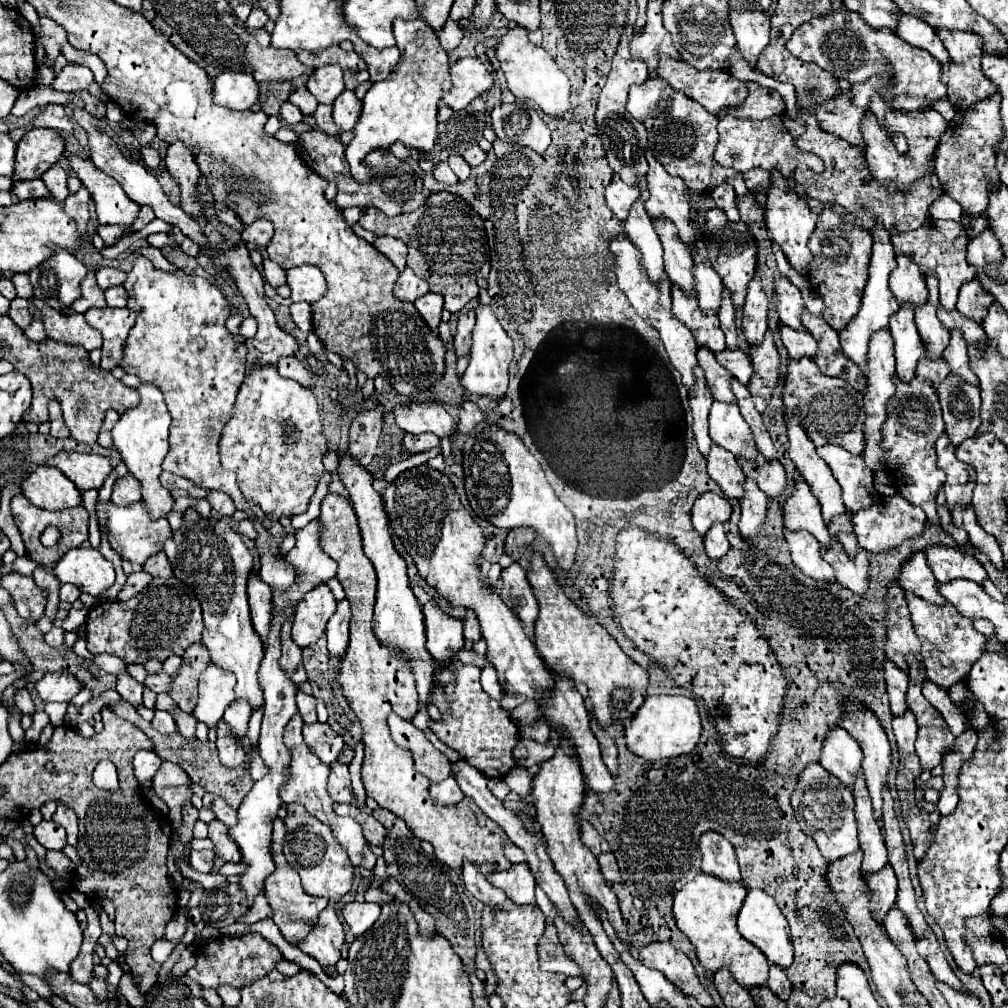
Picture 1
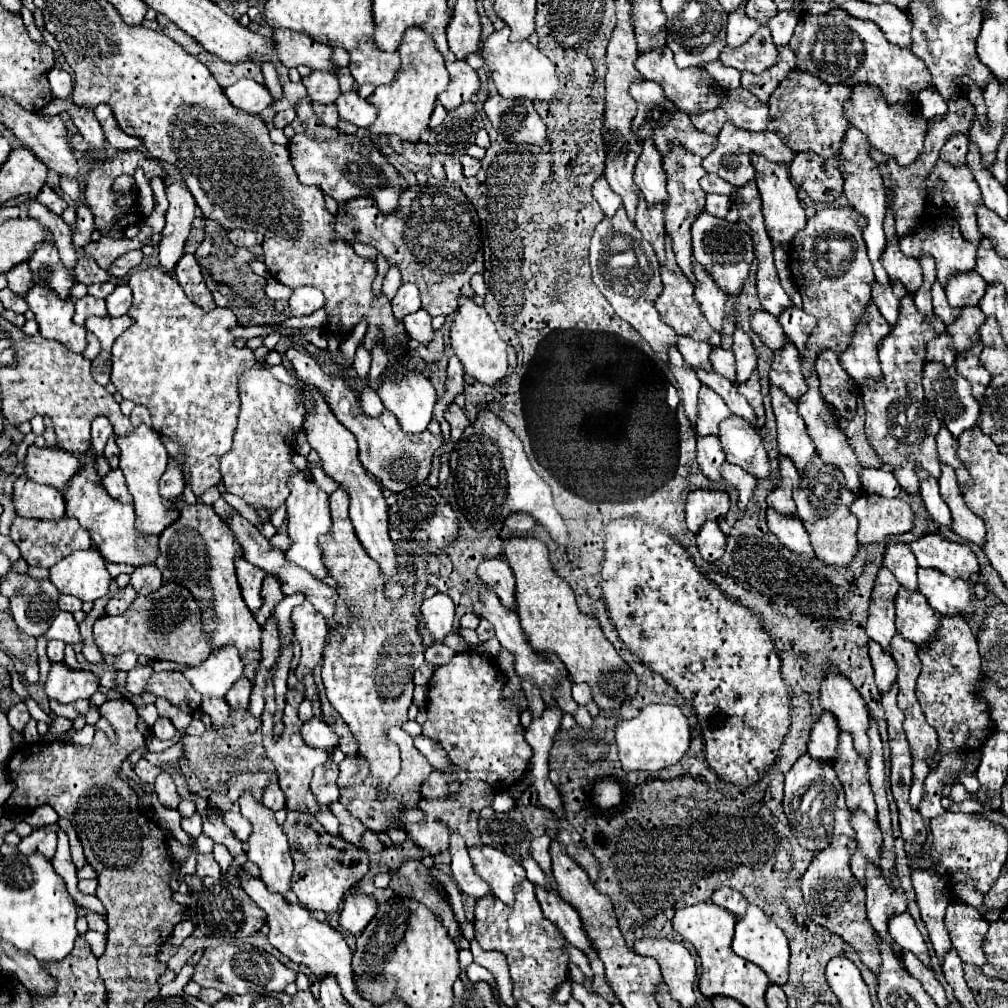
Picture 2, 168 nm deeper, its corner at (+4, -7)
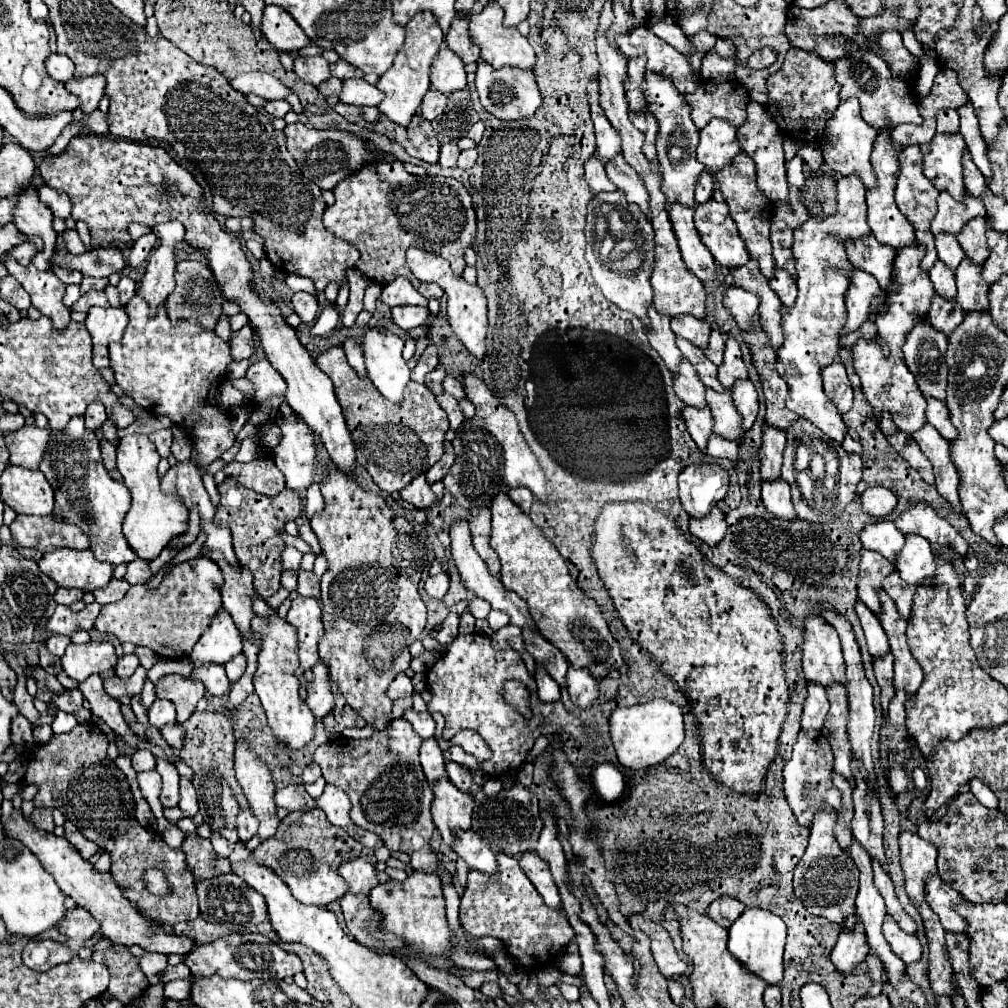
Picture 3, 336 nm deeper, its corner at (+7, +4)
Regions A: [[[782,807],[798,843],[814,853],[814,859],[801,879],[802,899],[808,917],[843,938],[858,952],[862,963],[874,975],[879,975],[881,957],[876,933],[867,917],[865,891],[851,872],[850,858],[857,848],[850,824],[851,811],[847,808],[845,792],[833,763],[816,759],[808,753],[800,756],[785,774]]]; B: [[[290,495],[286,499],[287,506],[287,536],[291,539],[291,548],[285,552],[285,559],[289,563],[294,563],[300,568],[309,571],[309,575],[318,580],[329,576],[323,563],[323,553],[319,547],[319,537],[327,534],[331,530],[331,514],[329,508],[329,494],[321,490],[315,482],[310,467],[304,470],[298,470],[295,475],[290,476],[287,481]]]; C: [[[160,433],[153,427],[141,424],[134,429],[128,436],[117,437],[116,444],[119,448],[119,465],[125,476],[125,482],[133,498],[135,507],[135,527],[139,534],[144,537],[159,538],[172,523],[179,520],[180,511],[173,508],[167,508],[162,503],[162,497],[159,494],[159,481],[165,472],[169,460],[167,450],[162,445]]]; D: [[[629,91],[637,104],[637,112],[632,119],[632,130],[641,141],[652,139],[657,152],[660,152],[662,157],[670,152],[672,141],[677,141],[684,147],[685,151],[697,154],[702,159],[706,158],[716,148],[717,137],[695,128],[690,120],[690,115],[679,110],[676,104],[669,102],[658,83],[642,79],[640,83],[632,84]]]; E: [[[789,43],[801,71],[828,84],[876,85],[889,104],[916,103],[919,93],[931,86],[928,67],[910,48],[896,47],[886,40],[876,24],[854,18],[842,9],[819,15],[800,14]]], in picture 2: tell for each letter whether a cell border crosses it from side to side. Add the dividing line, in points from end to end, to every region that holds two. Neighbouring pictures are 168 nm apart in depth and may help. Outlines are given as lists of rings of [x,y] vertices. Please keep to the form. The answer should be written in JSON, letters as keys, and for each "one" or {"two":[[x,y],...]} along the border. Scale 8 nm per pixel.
{"A":{"two":[[852,839],[845,834],[836,834],[822,850],[814,855]]},"B":"one","C":"one","D":"one","E":"one"}

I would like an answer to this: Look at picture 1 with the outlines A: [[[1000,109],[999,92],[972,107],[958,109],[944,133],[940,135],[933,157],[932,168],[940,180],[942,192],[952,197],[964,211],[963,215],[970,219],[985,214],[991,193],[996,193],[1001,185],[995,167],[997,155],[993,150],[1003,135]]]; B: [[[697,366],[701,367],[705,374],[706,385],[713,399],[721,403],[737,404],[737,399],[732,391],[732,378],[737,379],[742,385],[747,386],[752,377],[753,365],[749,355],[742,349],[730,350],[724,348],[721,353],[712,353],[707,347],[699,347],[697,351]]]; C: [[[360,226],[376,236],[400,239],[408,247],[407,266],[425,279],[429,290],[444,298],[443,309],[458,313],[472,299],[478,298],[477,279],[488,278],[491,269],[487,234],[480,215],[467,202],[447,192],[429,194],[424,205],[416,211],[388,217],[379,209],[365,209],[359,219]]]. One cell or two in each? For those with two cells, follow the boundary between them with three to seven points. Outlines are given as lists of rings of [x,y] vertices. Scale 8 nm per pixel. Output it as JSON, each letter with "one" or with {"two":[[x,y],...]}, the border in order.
{"A":"one","B":{"two":[[715,354],[717,362],[733,377]]},"C":"one"}

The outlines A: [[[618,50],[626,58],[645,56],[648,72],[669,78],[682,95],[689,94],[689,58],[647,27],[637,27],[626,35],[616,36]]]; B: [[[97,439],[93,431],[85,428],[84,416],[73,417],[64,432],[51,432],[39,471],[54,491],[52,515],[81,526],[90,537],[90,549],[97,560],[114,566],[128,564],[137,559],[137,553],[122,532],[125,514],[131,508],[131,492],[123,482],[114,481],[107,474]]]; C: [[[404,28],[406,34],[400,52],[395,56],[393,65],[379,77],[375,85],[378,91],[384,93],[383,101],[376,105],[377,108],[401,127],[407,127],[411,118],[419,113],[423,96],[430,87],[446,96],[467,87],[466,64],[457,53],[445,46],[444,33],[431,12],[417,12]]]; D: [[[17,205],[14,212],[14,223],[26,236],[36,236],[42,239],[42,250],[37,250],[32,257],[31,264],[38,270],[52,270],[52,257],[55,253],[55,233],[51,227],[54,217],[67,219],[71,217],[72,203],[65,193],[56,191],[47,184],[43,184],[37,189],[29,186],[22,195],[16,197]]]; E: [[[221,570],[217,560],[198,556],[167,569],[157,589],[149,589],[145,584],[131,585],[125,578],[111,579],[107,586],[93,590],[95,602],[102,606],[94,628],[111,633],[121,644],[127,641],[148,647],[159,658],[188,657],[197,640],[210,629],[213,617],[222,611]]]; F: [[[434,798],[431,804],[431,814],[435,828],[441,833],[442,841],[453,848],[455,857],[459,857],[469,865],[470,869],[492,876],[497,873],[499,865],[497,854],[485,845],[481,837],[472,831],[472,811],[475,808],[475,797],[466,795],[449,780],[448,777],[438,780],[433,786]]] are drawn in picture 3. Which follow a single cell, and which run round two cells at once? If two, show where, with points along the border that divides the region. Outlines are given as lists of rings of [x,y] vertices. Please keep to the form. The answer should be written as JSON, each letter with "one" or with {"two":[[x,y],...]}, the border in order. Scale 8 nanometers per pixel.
{"A":"one","B":"one","C":{"two":[[444,45],[437,51],[430,65],[429,81],[431,86]]},"D":{"two":[[37,189],[38,199],[54,216]]},"E":{"two":[[132,585],[119,600],[102,606]]},"F":{"two":[[471,830],[460,829],[455,834],[457,842],[451,847]]}}

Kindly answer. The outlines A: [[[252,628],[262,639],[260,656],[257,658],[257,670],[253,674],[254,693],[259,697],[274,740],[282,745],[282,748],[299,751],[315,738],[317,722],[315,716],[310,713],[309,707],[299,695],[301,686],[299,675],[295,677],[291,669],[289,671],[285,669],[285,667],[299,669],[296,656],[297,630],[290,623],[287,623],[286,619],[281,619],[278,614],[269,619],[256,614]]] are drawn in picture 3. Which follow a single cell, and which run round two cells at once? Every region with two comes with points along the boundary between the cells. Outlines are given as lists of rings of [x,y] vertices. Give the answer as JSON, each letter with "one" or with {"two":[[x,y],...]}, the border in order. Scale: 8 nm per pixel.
{"A":"one"}

